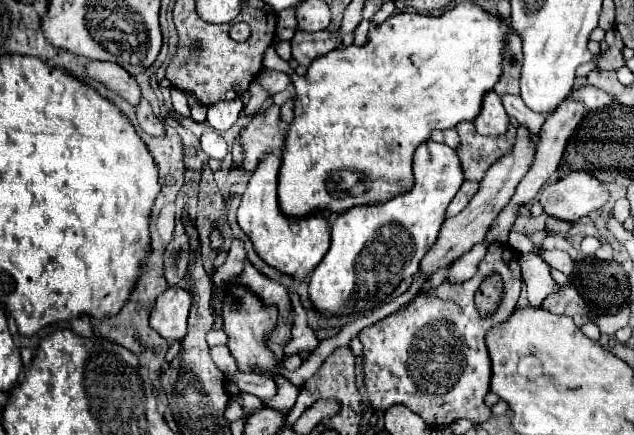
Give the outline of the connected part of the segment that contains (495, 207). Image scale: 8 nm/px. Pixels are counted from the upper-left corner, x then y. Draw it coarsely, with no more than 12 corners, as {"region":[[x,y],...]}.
{"region":[[517,129],[467,209],[449,217],[421,261],[433,275],[483,243],[529,171],[535,149]]}

